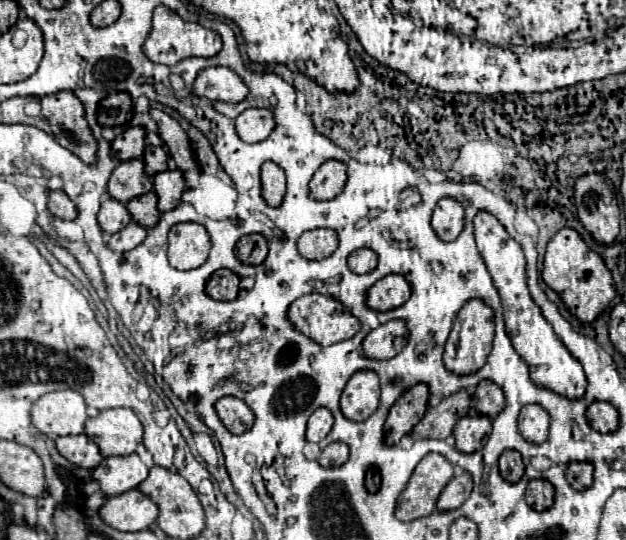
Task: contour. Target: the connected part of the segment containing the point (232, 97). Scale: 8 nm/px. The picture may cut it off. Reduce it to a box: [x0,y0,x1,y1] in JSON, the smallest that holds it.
[194,66,248,104]

